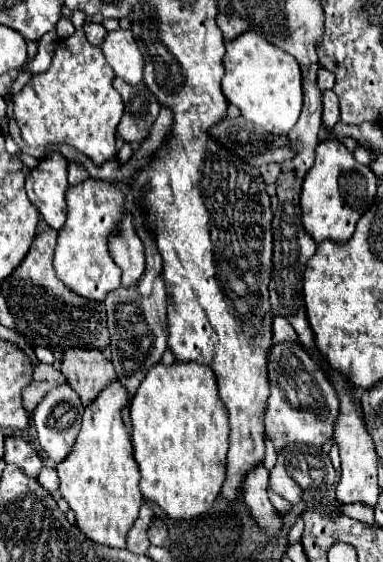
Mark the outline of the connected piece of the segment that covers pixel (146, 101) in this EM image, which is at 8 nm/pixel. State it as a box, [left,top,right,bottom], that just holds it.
[113,78,161,144]

